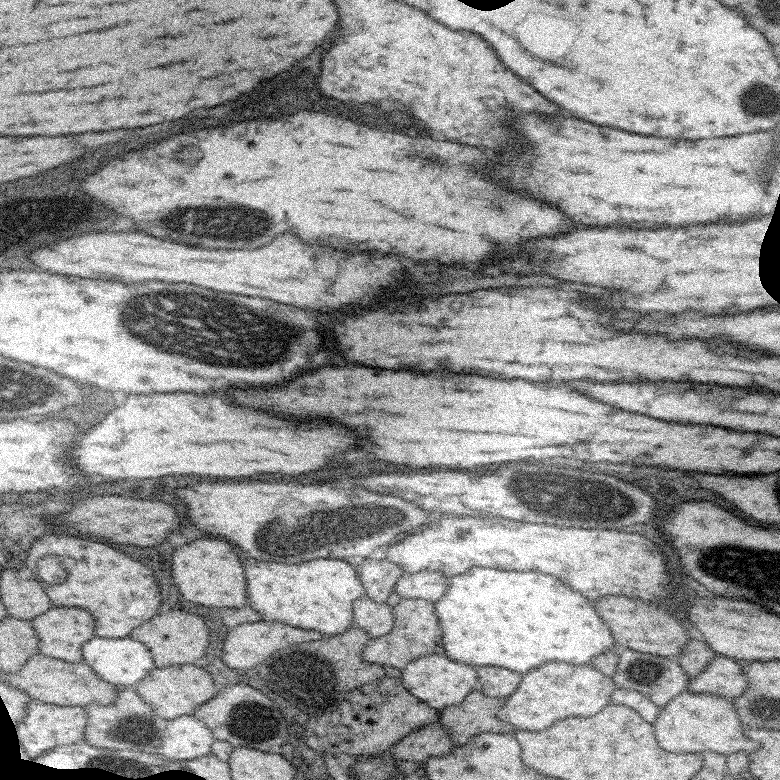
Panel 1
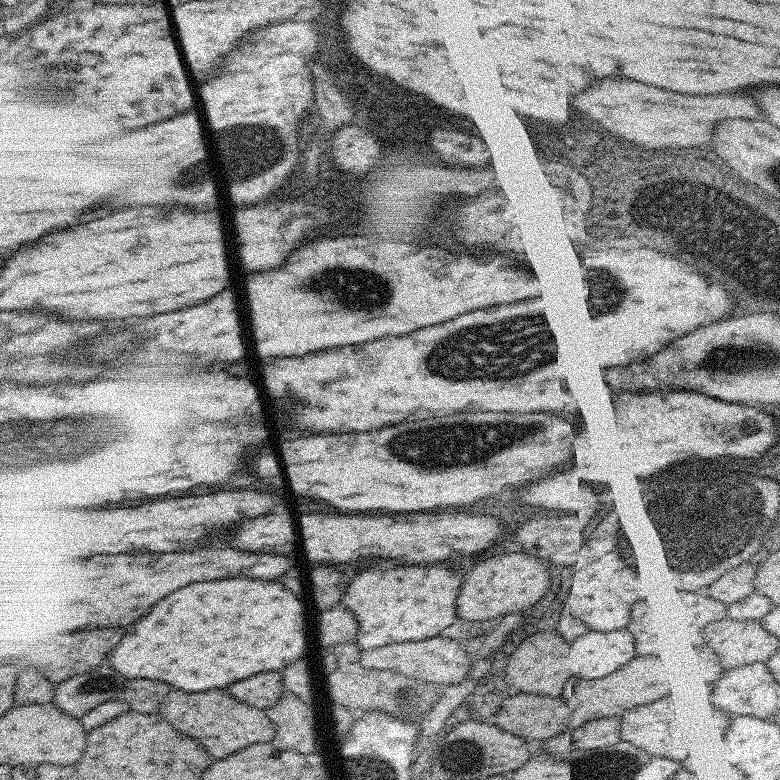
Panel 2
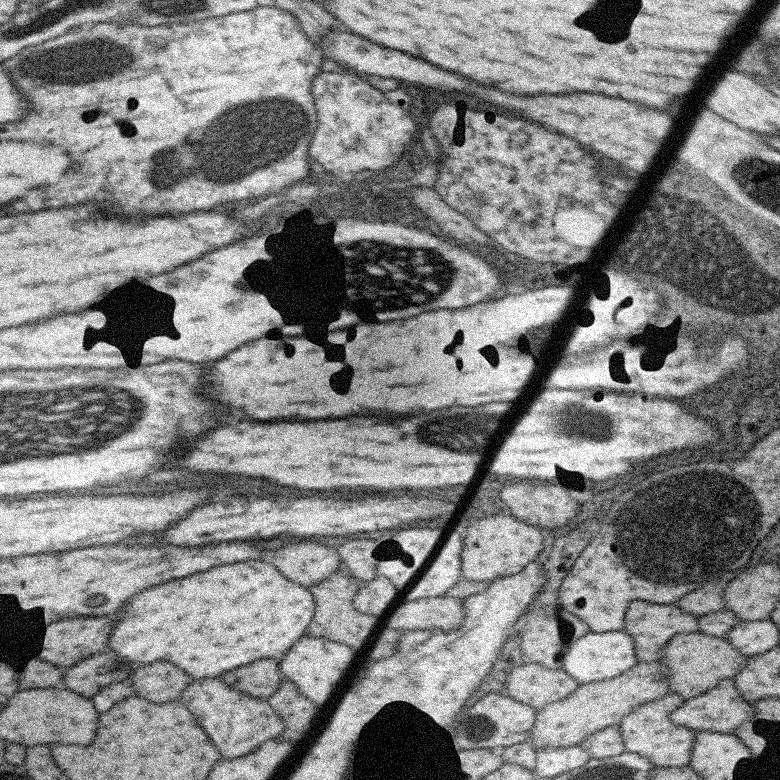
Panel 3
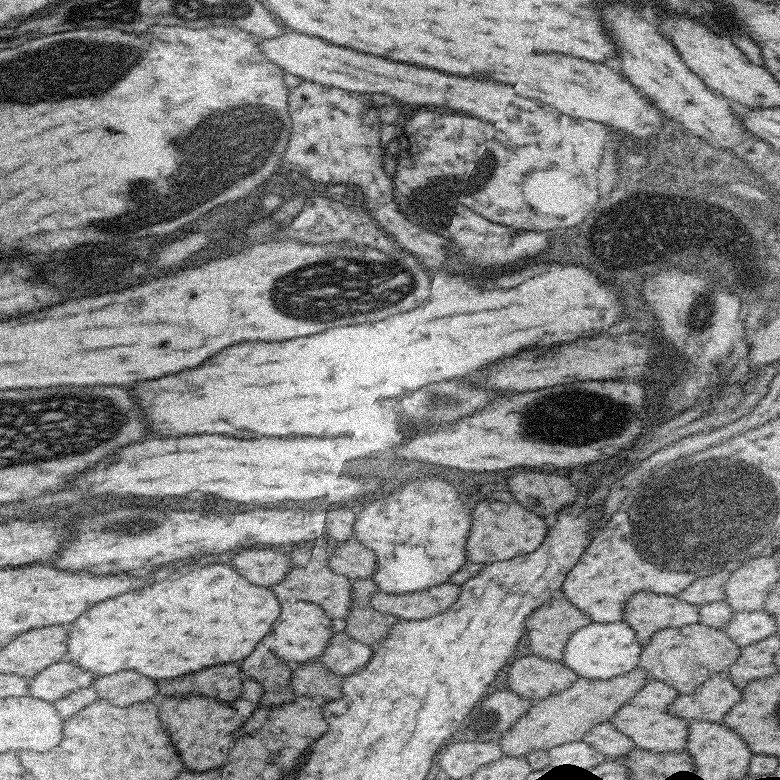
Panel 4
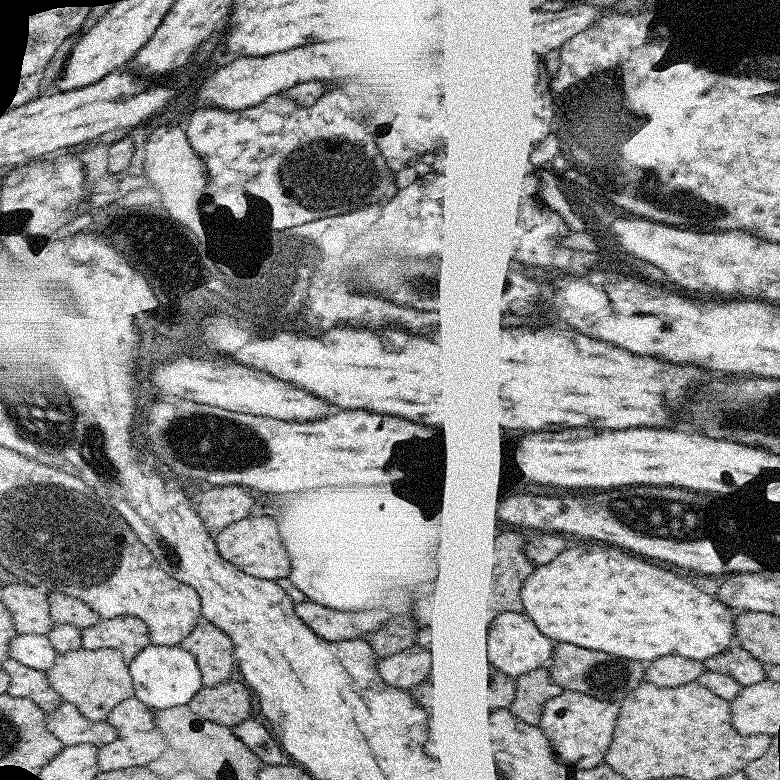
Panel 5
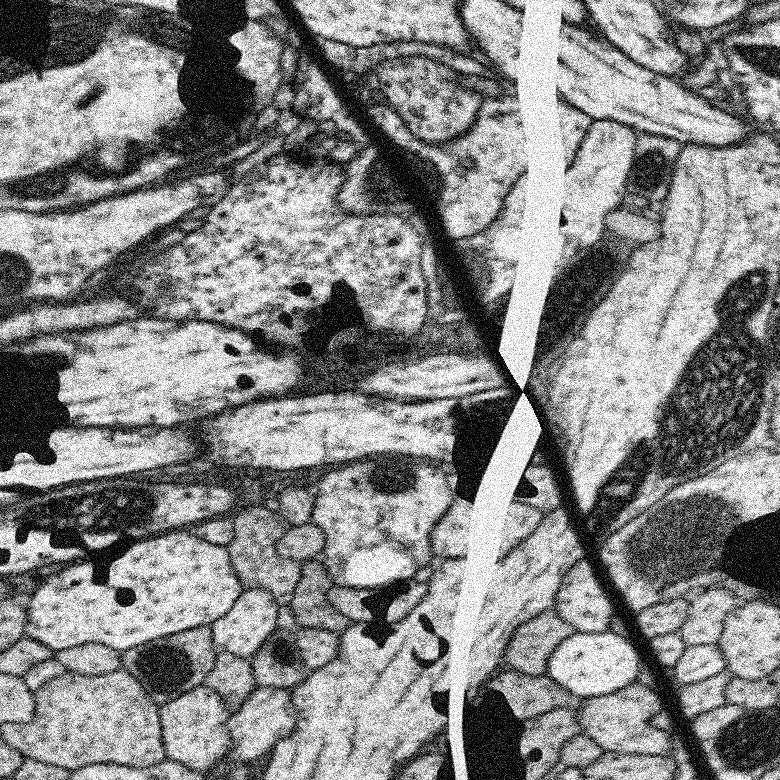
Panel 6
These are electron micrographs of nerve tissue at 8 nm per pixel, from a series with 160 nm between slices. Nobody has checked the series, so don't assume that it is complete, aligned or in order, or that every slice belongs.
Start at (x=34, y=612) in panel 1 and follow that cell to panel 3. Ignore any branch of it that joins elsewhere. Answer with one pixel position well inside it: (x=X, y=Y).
(x=709, y=599)

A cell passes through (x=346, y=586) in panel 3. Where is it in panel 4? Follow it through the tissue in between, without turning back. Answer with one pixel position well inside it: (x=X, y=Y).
(x=315, y=582)

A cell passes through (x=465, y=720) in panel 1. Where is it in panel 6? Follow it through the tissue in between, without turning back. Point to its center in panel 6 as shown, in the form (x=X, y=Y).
(x=233, y=676)

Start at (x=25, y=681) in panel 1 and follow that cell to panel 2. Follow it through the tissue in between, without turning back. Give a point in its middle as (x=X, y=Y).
(x=646, y=679)

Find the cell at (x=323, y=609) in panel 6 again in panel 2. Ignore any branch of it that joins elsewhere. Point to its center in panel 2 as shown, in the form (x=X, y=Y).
(x=364, y=691)

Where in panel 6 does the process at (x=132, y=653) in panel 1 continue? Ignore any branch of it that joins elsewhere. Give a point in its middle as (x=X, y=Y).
(x=594, y=665)

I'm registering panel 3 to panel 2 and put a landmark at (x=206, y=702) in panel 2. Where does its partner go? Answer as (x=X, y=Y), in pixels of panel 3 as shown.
(x=226, y=693)

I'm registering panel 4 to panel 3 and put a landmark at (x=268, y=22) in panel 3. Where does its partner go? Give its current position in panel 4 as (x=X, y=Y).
(x=257, y=36)

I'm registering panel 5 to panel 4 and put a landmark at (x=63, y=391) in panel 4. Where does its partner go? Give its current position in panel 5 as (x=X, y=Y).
(x=718, y=379)

